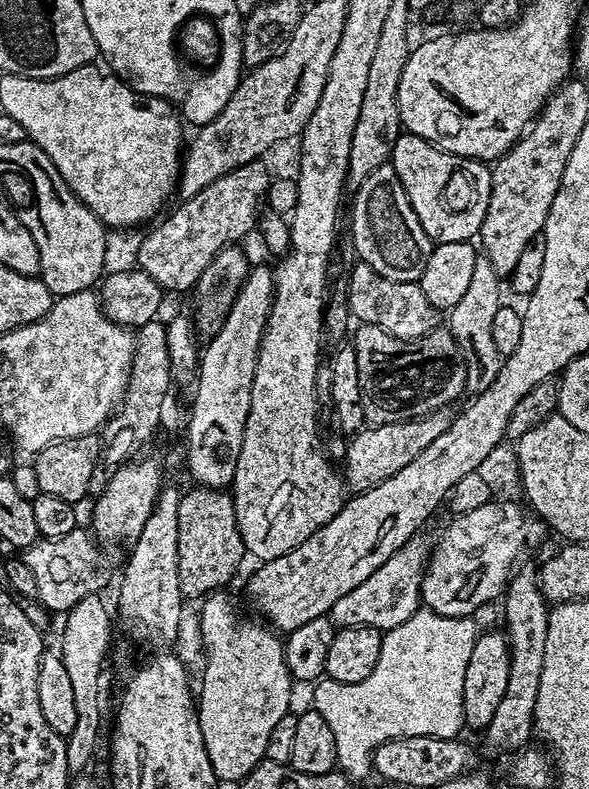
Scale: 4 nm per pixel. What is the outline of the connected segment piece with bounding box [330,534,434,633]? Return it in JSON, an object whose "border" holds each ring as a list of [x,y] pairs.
{"border":[[[424,534],[409,538],[366,582],[354,586],[350,594],[345,594],[334,602],[330,619],[337,629],[341,628],[378,628],[381,633],[390,631],[394,626],[402,626],[406,618],[410,618],[422,607],[420,587],[424,581],[424,569],[428,567],[434,544]]]}

